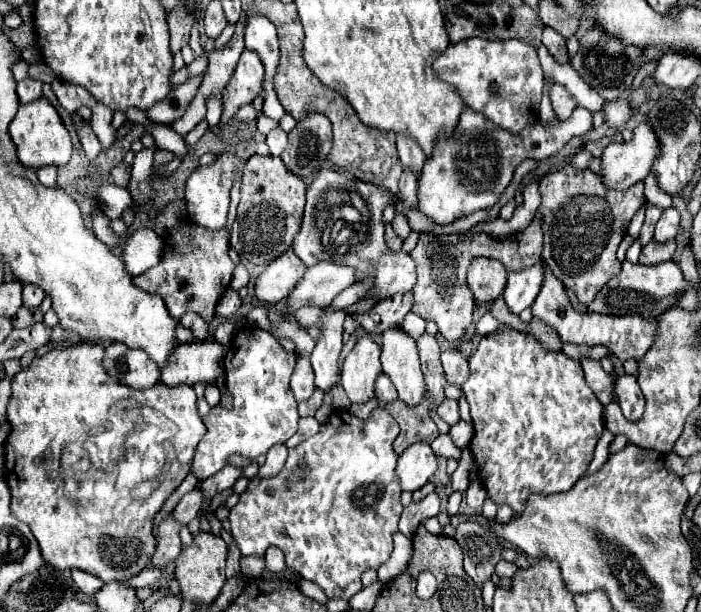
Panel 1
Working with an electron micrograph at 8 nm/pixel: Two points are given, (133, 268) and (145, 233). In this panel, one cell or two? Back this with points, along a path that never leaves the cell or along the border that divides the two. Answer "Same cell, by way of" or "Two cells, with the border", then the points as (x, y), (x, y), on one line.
Same cell, by way of (145, 251)

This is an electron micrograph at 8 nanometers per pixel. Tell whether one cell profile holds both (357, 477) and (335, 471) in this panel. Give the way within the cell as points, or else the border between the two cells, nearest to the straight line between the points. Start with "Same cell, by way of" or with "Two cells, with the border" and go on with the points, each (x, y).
Same cell, by way of (351, 467)

